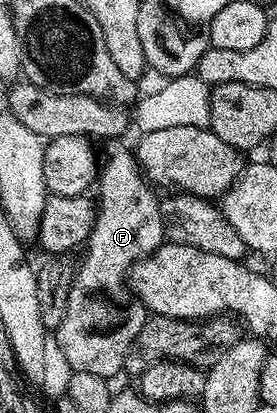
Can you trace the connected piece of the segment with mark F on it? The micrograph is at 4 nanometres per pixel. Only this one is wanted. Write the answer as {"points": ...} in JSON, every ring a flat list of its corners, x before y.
{"points":[[110,138,104,142,105,147,101,150,97,180,99,199,97,198,95,203,95,223,84,246,84,255,74,270,67,310,53,335,54,342,56,339,72,372,91,373,104,379,112,379,111,377,122,372,128,349,149,318,145,305,132,296,132,290,127,282,129,270,142,258,153,254,166,240,160,198,156,197,153,193,154,188,145,180,136,154,122,143,123,141,118,138]]}

